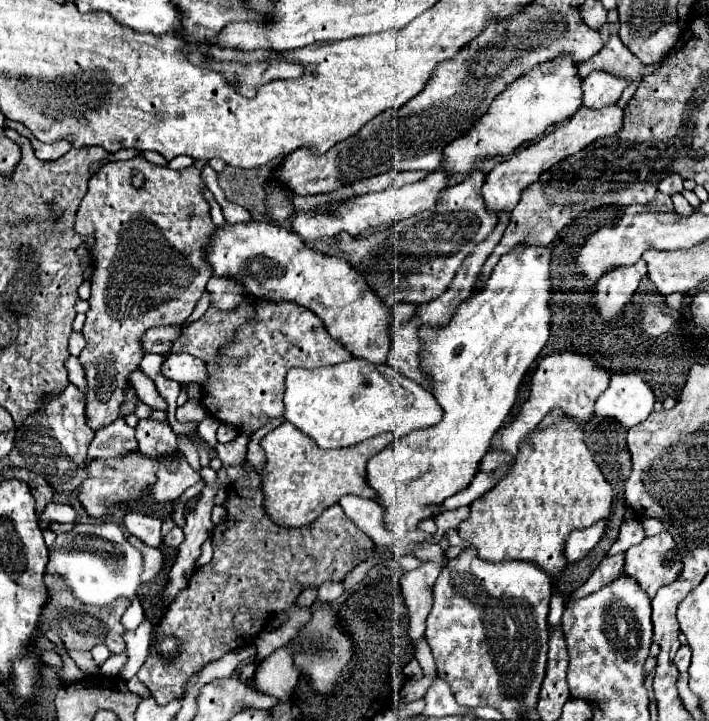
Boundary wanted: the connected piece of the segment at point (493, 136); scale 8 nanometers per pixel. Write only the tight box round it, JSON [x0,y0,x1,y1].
[442,55,582,175]

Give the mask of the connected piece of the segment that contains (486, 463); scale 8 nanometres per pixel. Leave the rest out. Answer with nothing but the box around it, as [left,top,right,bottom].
[480,451,512,473]

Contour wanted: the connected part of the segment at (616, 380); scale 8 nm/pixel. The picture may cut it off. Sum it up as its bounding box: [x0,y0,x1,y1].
[596,373,656,429]

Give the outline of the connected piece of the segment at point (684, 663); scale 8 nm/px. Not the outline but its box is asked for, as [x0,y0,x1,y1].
[674,645,692,671]

